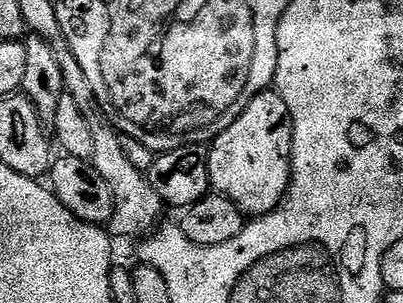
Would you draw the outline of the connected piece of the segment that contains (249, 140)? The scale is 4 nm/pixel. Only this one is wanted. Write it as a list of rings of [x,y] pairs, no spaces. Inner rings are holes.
[[[276,91],[256,95],[248,107],[209,146],[210,183],[215,194],[226,197],[247,218],[271,213],[290,190],[292,122],[288,103]]]

